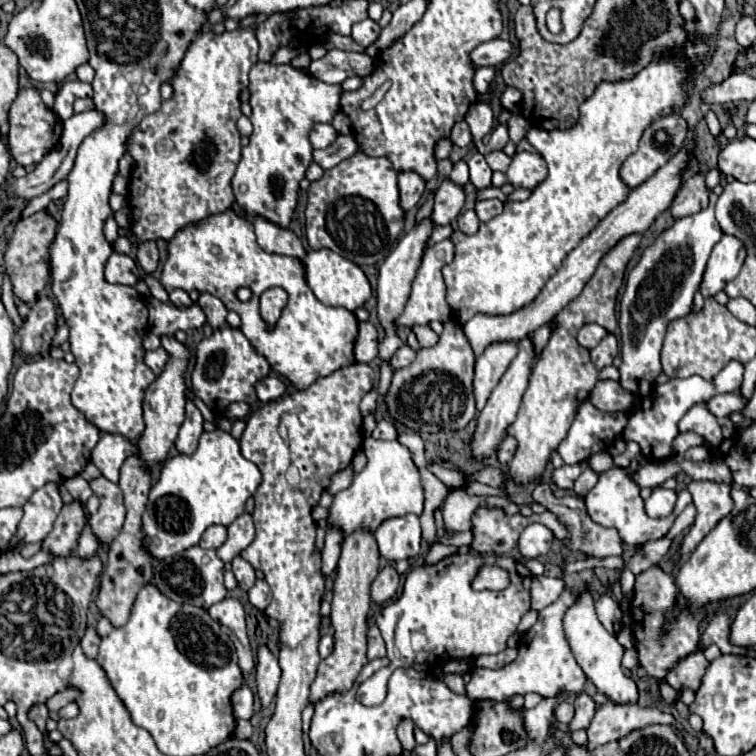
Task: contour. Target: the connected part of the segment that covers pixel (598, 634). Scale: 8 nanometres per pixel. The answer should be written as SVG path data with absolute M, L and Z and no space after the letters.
M588 585L576 597L576 601L568 607L568 611L564 615L564 633L566 633L568 645L578 661L578 665L582 667L586 677L596 685L596 689L600 693L604 693L616 705L626 705L626 703L638 701L636 683L622 671L622 665L620 665L624 647L598 621L596 611L594 611L594 593L588 589Z

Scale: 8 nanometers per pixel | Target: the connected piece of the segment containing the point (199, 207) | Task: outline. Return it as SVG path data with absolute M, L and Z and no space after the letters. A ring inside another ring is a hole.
M248 27L248 29L234 29L234 31L224 31L222 35L214 35L212 31L208 33L202 33L190 47L188 47L188 53L184 57L184 61L180 63L180 73L176 73L176 77L172 77L170 85L174 89L172 97L168 101L162 101L162 107L144 117L140 121L140 125L136 125L136 129L132 129L130 137L128 137L128 155L132 155L134 159L134 171L130 175L130 181L128 181L128 205L132 209L132 233L138 237L138 241L150 241L150 239L164 239L164 241L170 241L176 231L180 231L184 225L188 223L196 223L212 213L220 213L220 211L226 211L232 207L234 203L234 193L232 193L232 175L236 171L236 165L240 163L240 133L236 129L236 121L238 117L242 115L240 113L240 89L248 85L248 71L250 67L258 61L258 41L256 41L256 35L254 35L254 27Z

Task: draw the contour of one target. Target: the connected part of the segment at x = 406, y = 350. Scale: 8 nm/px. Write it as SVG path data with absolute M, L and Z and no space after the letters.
M402 345L396 353L394 353L394 357L390 359L390 365L394 367L394 369L400 369L400 367L408 367L410 363L412 363L412 359L416 357L416 351L412 351L408 345Z

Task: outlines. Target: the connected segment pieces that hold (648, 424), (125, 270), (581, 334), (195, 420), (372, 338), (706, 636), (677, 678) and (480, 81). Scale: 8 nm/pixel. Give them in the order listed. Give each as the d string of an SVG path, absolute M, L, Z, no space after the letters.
M730 361L712 381L706 381L702 377L686 377L686 379L668 379L664 385L654 387L652 393L640 403L638 411L632 413L628 419L628 425L624 429L624 439L626 441L636 441L642 449L642 453L656 463L662 463L672 455L672 439L678 435L678 421L682 415L696 403L706 403L710 397L720 395L720 393L732 393L740 389L744 365L738 361Z
M112 253L106 263L106 281L120 285L136 285L140 281L140 269L134 259L122 253Z
M584 325L580 331L578 331L578 343L586 349L594 349L604 337L608 335L608 331L602 327L602 325Z
M192 401L186 403L186 419L180 427L180 433L178 433L178 439L176 439L176 449L178 453L184 453L184 455L192 455L198 447L198 439L202 435L202 415L200 411L194 407Z
M360 323L360 339L354 343L354 357L358 363L370 363L376 357L376 327L370 323Z
M714 615L714 619L708 623L706 631L702 633L702 641L704 647L708 647L710 643L716 643L720 647L722 653L736 653L736 655L744 655L746 649L744 647L734 647L728 641L730 635L730 617L728 615Z
M698 649L696 653L680 659L676 663L676 669L668 671L668 677L666 677L666 683L674 689L692 689L692 691L698 691L700 683L702 683L702 677L706 673L706 667L708 667L708 661L704 659L704 653Z
M480 67L480 69L476 69L476 73L474 73L474 89L476 89L476 93L486 93L488 91L488 83L492 81L492 77L496 75L496 69L494 67Z

